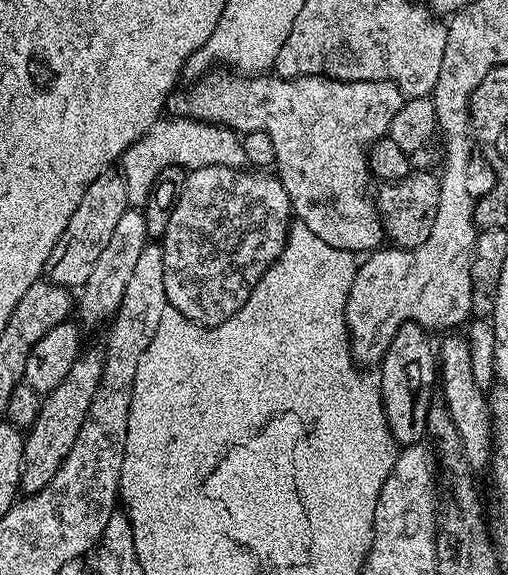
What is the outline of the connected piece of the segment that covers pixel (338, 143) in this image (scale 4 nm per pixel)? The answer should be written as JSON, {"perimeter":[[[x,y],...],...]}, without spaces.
{"perimeter":[[[213,73],[202,74],[205,76],[186,95],[180,95],[180,93],[170,95],[167,104],[168,110],[177,117],[200,119],[203,123],[216,123],[238,133],[246,131],[262,131],[267,133],[267,137],[271,137],[271,141],[275,145],[275,174],[281,180],[283,189],[287,189],[287,197],[293,206],[296,222],[307,225],[307,229],[311,229],[311,233],[315,233],[315,237],[319,237],[322,241],[327,241],[327,245],[331,245],[335,249],[343,249],[344,251],[354,253],[372,253],[378,250],[383,243],[383,232],[381,229],[381,216],[377,214],[377,205],[374,196],[371,194],[371,187],[369,191],[369,183],[371,184],[369,148],[388,136],[391,120],[395,118],[395,113],[399,113],[399,109],[405,104],[406,96],[401,94],[400,89],[386,79],[355,81],[354,79],[326,79],[324,75],[308,75],[298,79],[282,79],[276,73],[258,73],[251,76],[240,73],[225,73],[229,75],[209,74]]]}

